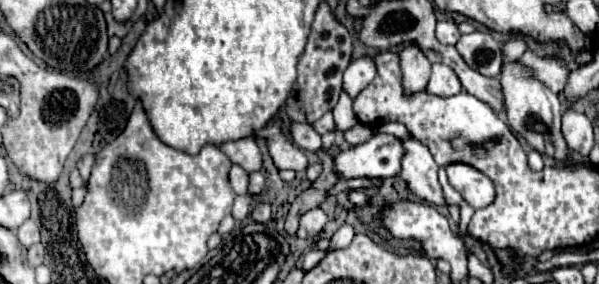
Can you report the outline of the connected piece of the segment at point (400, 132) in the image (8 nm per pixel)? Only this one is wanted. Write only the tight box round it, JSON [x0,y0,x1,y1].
[374,122,410,138]

